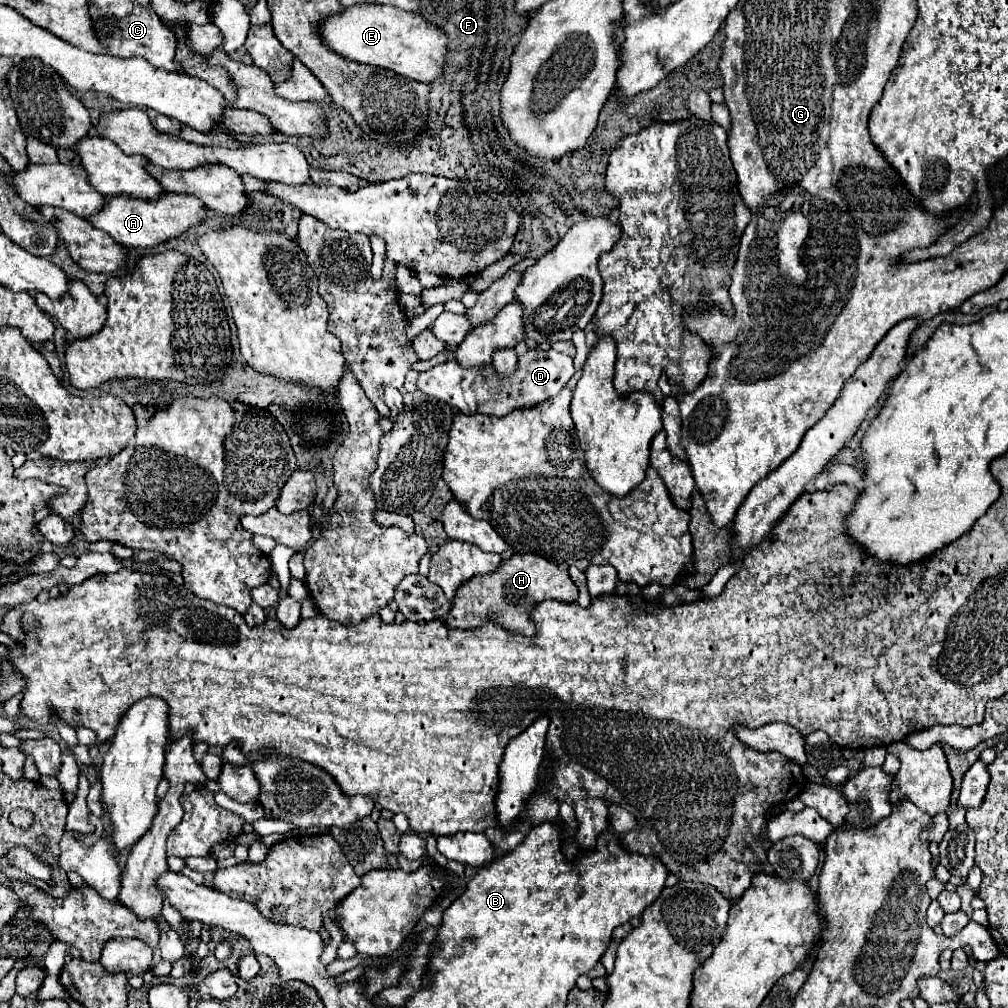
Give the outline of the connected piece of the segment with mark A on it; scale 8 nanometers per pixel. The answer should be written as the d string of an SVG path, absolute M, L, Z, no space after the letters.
M163 194L159 200L151 200L151 202L145 202L139 198L127 198L127 196L123 198L109 196L105 208L87 220L95 228L105 230L109 236L113 236L123 246L153 248L201 224L205 220L205 210L207 210L205 204L199 202L199 198L189 196L189 194Z

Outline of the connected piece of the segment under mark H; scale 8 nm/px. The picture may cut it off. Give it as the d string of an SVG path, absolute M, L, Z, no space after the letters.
M515 554L509 560L501 562L501 566L495 572L475 576L463 582L455 594L453 608L445 622L453 628L475 628L483 624L487 618L497 618L497 622L501 622L507 630L531 636L535 634L531 610L535 604L543 600L575 602L577 586L573 584L573 580L565 570L561 570L547 558L537 554Z

